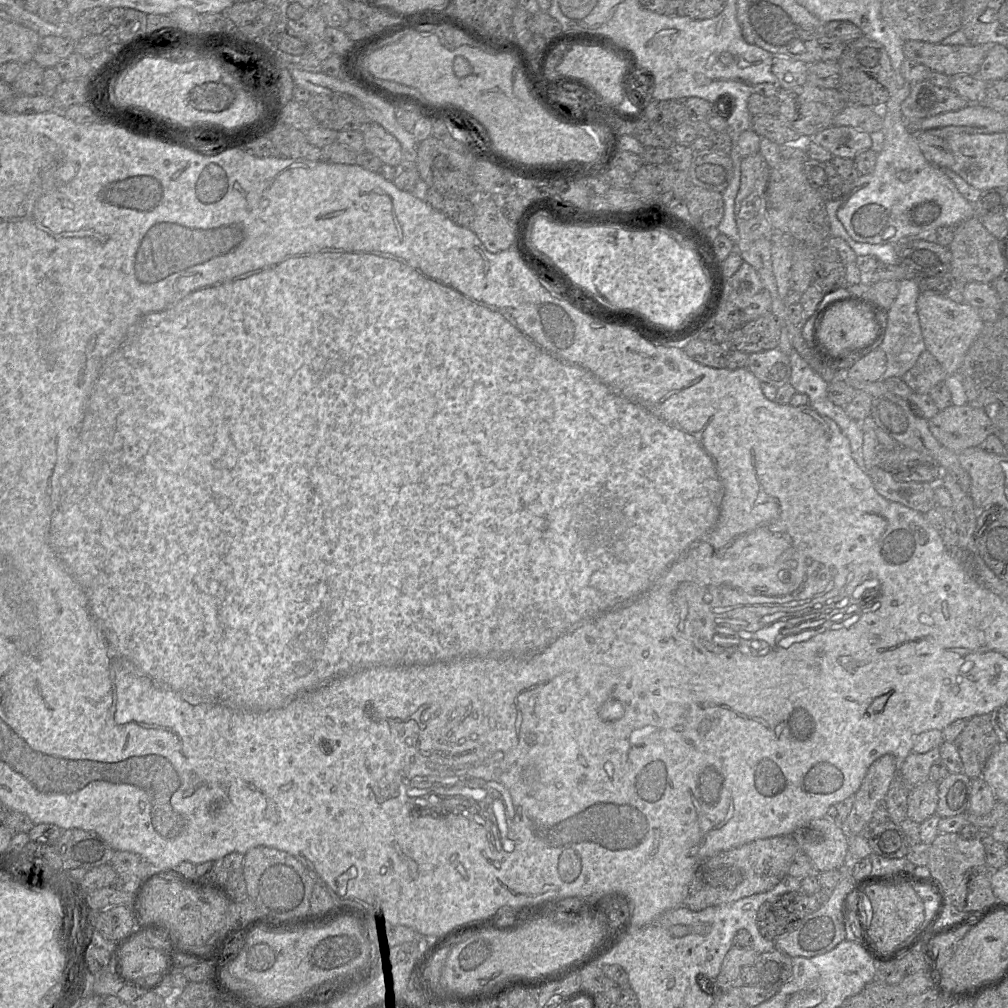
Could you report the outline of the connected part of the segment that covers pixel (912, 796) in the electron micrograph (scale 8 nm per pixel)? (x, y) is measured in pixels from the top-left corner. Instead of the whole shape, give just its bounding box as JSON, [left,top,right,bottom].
[907,779,938,824]

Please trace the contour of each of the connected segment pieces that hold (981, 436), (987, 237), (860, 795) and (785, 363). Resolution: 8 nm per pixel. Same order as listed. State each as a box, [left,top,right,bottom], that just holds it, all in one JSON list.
[[928,404,993,453],[949,217,1006,285],[843,754,899,834],[747,348,790,388]]

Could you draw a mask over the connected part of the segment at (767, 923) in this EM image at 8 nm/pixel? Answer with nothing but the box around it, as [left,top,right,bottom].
[756,891,812,941]

